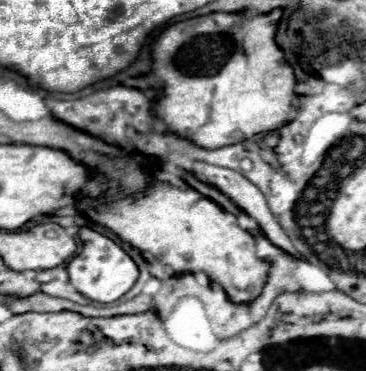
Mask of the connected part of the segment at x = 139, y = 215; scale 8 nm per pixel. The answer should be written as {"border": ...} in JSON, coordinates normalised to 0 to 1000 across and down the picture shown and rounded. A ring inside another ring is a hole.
{"border":[[[418,485],[391,523],[374,523],[369,534],[325,539],[309,550],[276,550],[265,571],[276,582],[281,609],[303,615],[336,652],[352,652],[358,663],[391,679],[413,679],[429,701],[467,717],[484,744],[560,733],[577,760],[604,765],[604,776],[615,782],[620,803],[637,819],[680,819],[724,776],[724,755],[735,744],[740,712],[702,690],[697,636],[648,609],[642,577],[609,566],[582,539],[549,528],[538,512],[489,512],[451,491]]]}

